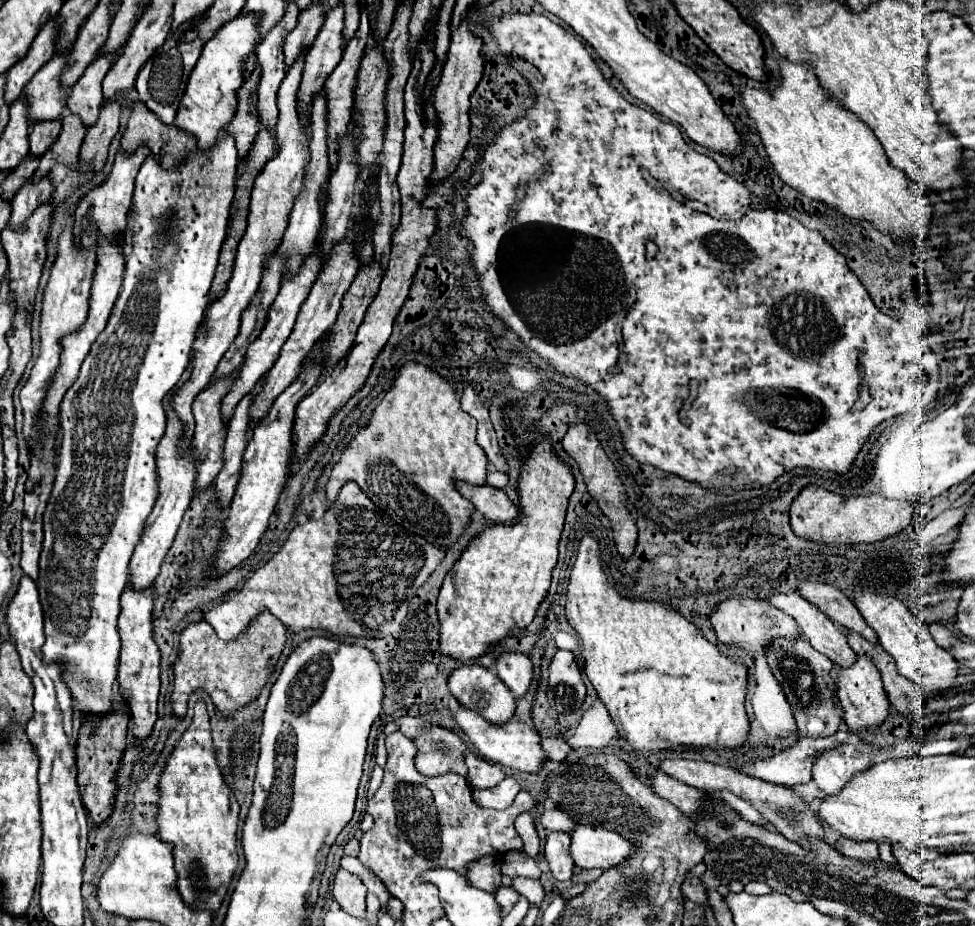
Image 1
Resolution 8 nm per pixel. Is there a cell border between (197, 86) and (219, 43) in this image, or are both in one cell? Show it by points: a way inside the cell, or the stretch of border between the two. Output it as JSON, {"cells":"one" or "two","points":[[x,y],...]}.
{"cells":"one","points":[[200,85]]}

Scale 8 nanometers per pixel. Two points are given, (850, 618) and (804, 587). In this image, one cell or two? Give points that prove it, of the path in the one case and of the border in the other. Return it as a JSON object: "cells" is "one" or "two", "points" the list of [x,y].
{"cells":"one","points":[[841,598]]}

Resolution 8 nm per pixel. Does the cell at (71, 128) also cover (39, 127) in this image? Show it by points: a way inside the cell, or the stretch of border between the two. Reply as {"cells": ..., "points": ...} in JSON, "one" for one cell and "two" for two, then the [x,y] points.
{"cells":"two","points":[[40,157],[58,139],[62,123]]}

